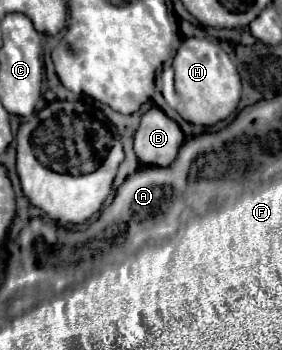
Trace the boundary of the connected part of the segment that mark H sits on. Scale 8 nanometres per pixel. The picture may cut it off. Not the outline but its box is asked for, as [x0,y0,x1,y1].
[174,39,240,125]

